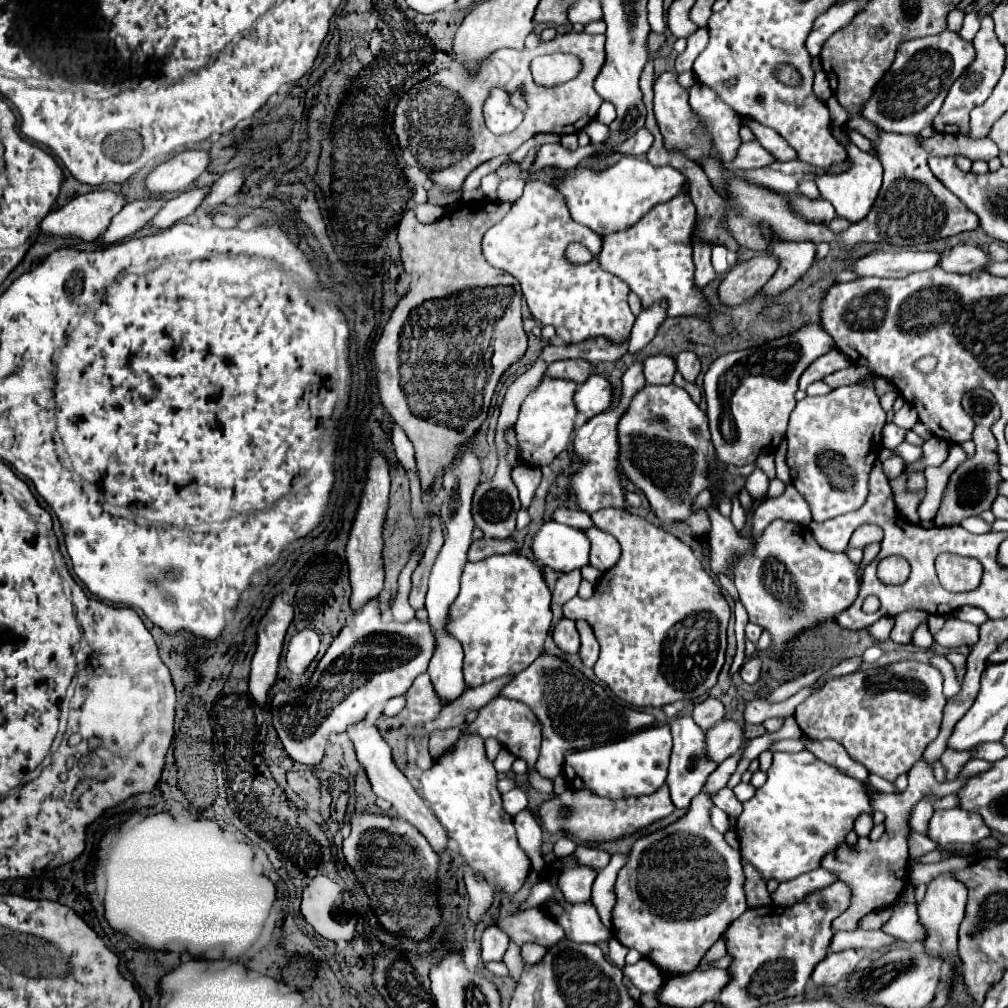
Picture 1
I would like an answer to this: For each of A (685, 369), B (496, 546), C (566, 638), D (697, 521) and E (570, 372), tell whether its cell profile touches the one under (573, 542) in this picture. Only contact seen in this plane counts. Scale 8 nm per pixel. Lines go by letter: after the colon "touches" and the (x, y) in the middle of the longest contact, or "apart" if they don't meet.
A: apart
B: apart
C: apart
D: apart
E: apart

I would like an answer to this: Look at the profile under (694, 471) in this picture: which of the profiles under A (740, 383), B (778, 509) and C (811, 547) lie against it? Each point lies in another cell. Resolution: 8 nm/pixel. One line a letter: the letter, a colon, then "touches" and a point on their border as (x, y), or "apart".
A: touches (710, 436)
B: apart
C: touches (697, 494)

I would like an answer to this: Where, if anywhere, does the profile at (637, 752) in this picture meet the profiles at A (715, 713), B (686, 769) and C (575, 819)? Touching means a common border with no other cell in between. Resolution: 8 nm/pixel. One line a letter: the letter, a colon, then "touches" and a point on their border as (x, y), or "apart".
A: apart
B: touches (670, 751)
C: touches (615, 798)

